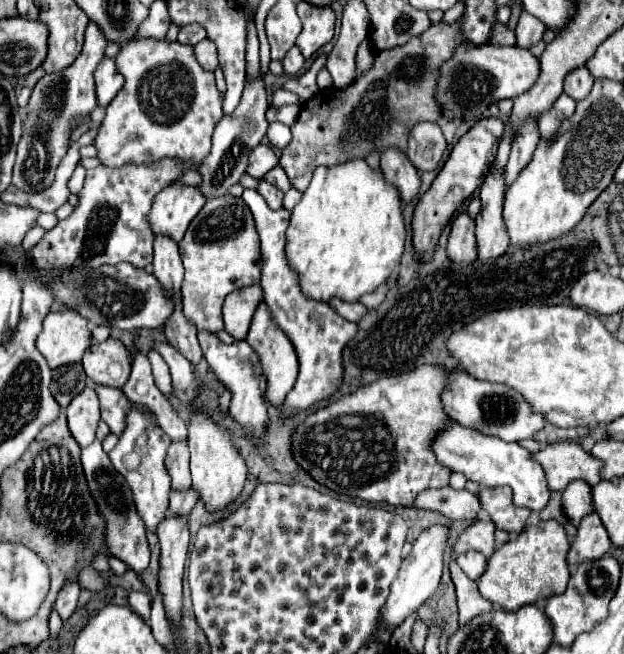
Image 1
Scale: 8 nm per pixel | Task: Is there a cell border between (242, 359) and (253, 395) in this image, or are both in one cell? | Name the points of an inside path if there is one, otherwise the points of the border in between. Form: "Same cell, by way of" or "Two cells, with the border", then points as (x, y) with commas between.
Same cell, by way of (246, 377)

